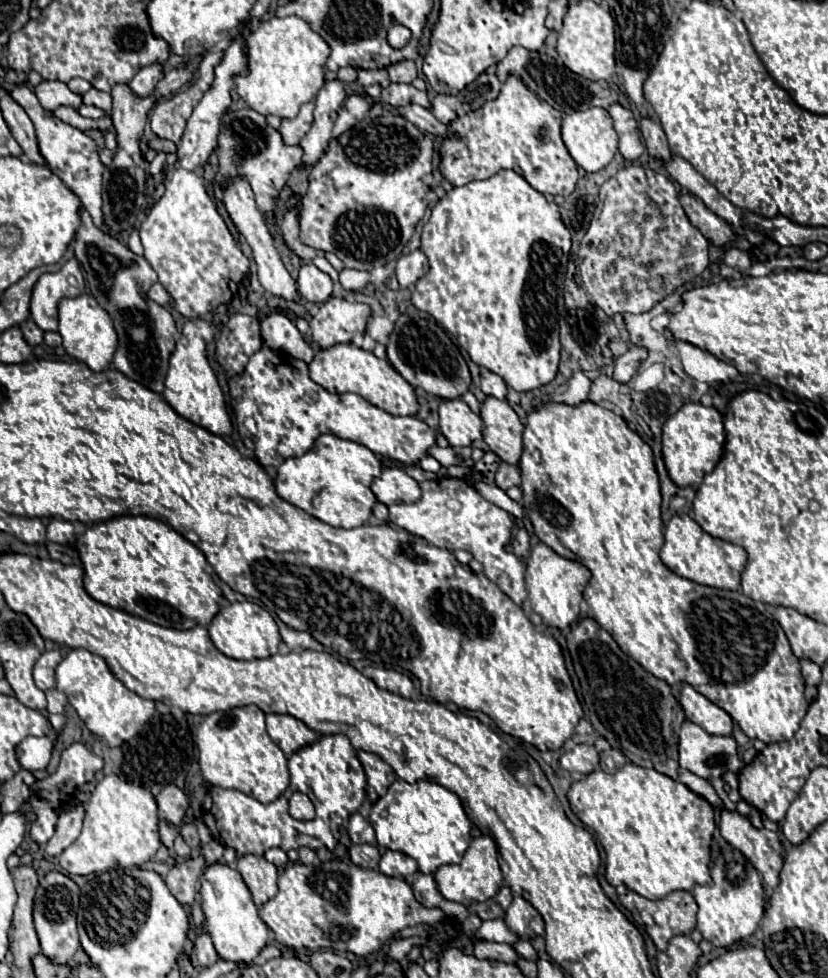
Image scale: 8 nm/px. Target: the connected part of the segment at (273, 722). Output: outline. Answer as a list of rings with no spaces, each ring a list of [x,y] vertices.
[[[268,714],[266,716],[266,730],[274,744],[282,748],[286,758],[300,750],[302,746],[310,746],[310,742],[318,740],[318,734],[310,730],[304,722],[288,716],[288,714]]]

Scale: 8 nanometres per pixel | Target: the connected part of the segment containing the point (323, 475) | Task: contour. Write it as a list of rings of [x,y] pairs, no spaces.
[[[324,434],[304,456],[288,458],[280,464],[276,492],[286,502],[306,510],[330,526],[356,528],[368,524],[372,516],[372,508],[378,500],[370,486],[380,472],[382,464],[372,450],[352,440]]]

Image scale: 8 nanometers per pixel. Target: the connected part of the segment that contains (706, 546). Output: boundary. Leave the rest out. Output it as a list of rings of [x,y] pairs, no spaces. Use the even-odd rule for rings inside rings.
[[[676,514],[670,518],[664,530],[664,546],[660,550],[660,558],[672,572],[676,572],[682,578],[714,588],[740,590],[740,576],[746,568],[748,554],[742,546],[736,546],[720,538],[712,538],[688,514]]]

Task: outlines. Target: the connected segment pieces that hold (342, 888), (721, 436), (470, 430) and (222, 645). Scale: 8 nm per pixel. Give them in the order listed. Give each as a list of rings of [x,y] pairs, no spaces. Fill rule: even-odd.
[[[350,858],[318,862],[316,866],[290,864],[278,876],[278,888],[278,894],[258,912],[274,932],[276,942],[292,950],[316,950],[318,946],[368,956],[380,952],[384,944],[406,926],[416,926],[420,922],[432,926],[444,916],[438,908],[424,908],[414,898],[404,878],[390,878],[382,872],[364,870],[352,864]]]
[[[688,402],[672,418],[666,420],[662,428],[662,454],[666,470],[674,484],[678,486],[698,486],[706,474],[714,470],[724,454],[726,430],[724,416],[716,408],[706,408],[702,404]]]
[[[460,398],[444,400],[440,404],[440,432],[452,448],[472,446],[474,440],[482,440],[482,418]]]
[[[234,602],[224,606],[208,626],[210,638],[214,646],[234,660],[256,660],[256,658],[268,658],[278,652],[278,646],[282,642],[280,630],[276,620],[258,604],[254,602]]]

